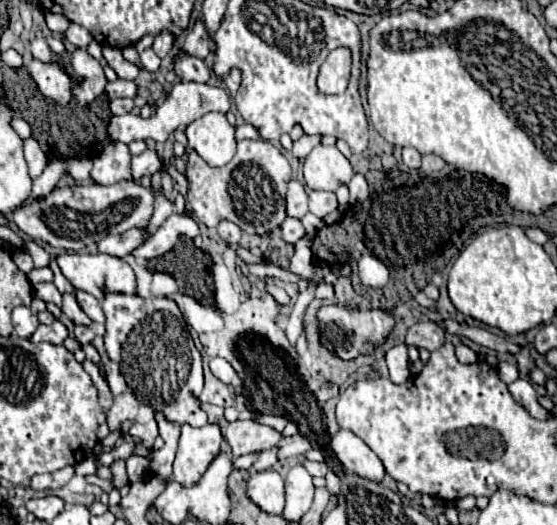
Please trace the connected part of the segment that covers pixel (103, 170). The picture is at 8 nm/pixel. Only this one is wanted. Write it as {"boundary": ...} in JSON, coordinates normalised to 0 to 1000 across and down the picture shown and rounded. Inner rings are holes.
{"boundary":[[[197,272],[187,288],[169,303],[169,322],[162,337],[176,352],[201,352],[215,345],[233,345],[233,284],[223,272]]]}

